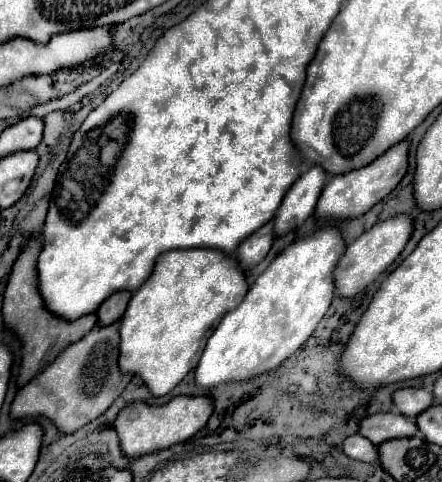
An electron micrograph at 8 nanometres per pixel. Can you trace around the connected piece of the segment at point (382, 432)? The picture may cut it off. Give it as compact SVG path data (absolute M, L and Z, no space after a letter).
M378 412L360 422L360 434L368 438L374 446L380 446L386 440L416 436L418 426L414 418L392 412Z

